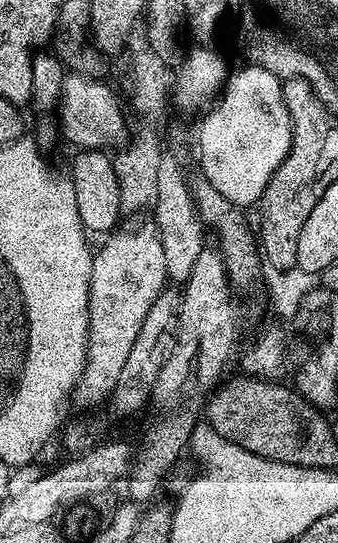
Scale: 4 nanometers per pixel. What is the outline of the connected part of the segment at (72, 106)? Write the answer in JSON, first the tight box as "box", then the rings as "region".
{"box":[56,72,127,148],"region":[[[73,72],[67,73],[62,81],[62,97],[58,99],[56,107],[56,122],[61,137],[63,134],[68,141],[75,142],[75,147],[111,148],[127,141],[126,118],[122,115],[122,106],[110,95],[104,83],[97,78],[86,78]]]}

